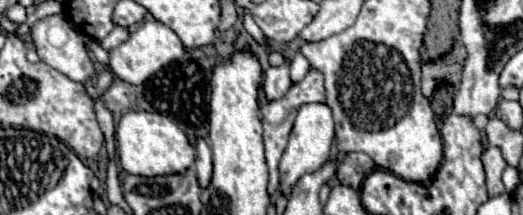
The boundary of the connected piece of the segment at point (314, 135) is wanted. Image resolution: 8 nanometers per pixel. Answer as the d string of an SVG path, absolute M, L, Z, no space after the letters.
M310 103L310 105L302 105L298 109L296 115L296 123L294 129L290 133L290 143L280 159L280 189L282 195L288 197L292 187L296 185L296 181L312 171L318 171L320 167L324 167L324 163L330 159L330 145L334 139L334 123L332 123L332 113L328 105L320 105L320 103Z

